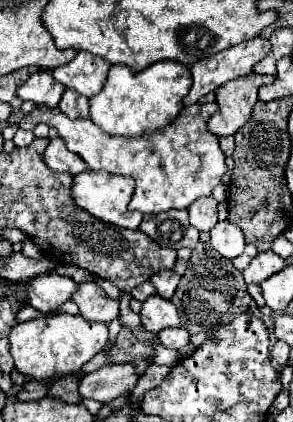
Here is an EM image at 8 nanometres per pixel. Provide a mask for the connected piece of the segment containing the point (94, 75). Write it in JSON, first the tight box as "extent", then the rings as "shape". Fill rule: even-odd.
{"extent":[52,51,110,97],"shape":[[[78,51],[78,55],[70,63],[52,69],[52,77],[64,87],[92,97],[102,91],[108,79],[108,71],[110,63],[106,63],[100,57],[94,57],[88,51]]]}

